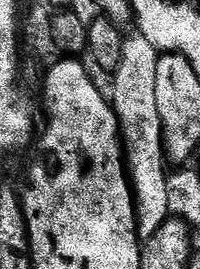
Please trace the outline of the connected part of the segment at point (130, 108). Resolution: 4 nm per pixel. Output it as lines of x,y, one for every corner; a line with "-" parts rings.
134,32
133,35
126,35
122,59
113,74
113,94
111,90
109,98
117,123
120,124
122,153
136,204
137,236
143,242
148,241
170,217
167,193
169,170
164,152
162,122
156,105
156,71
160,55
156,43
145,34

